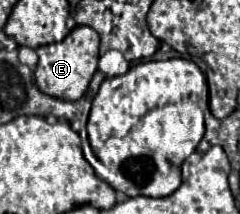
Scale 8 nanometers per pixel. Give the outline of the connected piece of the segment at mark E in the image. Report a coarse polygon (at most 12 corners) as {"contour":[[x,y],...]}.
{"contour":[[78,25],[36,49],[34,79],[66,101],[86,93],[98,69],[98,33]]}

